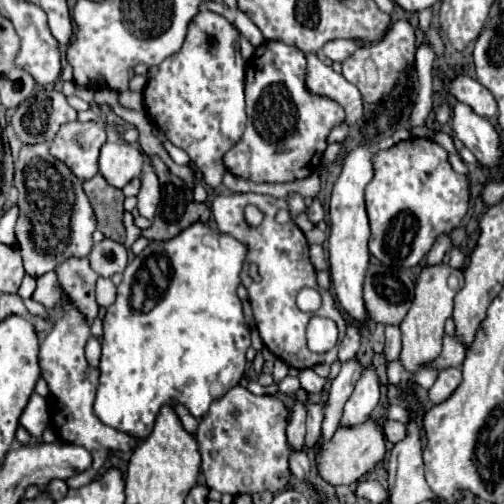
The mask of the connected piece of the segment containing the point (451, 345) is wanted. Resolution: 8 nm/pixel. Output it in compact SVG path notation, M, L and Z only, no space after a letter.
M444 336L444 348L442 354L430 364L438 370L450 368L450 366L460 366L466 358L466 348L454 340L454 336Z

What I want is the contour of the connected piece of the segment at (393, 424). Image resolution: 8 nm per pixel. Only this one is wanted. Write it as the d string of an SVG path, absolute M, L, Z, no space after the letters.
M390 418L382 420L382 430L386 434L386 440L392 442L392 444L400 442L406 436L406 426L402 422L396 422L396 420L390 420Z

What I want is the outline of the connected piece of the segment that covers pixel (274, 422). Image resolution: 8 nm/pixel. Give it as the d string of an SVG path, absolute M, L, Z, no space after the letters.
M234 386L222 398L214 400L208 414L198 424L198 446L202 454L202 474L206 478L206 486L218 490L220 494L258 494L258 492L282 492L290 478L288 468L288 444L286 444L286 428L288 428L288 408L276 396L256 396L244 386Z

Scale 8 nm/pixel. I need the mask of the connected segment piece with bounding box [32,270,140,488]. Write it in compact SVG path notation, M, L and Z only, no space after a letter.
M54 270L36 278L36 290L32 294L32 300L40 302L46 308L46 312L50 312L50 316L54 318L52 332L46 334L46 338L40 342L42 378L50 386L48 406L50 406L52 428L62 442L84 446L92 454L92 466L66 480L68 488L80 488L98 476L100 468L104 466L106 458L110 456L110 450L126 452L126 450L136 448L140 440L126 432L120 432L120 430L114 430L114 428L102 424L98 420L98 416L92 412L100 370L92 368L84 356L84 346L90 340L90 324L86 322L84 314L76 308L76 304L62 290Z

